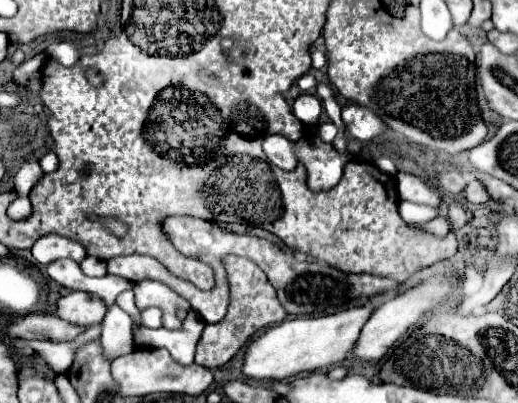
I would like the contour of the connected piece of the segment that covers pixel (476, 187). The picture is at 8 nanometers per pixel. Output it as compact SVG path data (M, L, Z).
M471 181L471 183L467 185L467 189L465 189L465 197L467 197L467 201L471 201L471 203L487 203L487 201L491 199L481 181Z

